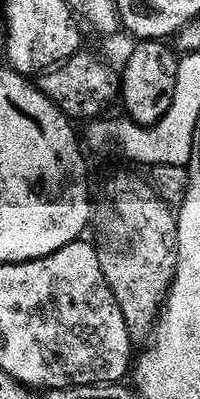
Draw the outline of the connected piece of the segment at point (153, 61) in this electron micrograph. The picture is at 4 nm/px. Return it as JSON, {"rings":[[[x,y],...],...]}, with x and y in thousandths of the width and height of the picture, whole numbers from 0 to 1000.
{"rings":[[[705,100],[680,113],[625,155],[625,185],[615,175],[600,193],[610,218],[595,241],[615,256],[625,251],[640,303],[670,306],[690,321],[760,321],[805,308],[815,291],[855,281],[855,261],[875,261],[895,211],[895,135],[825,100]]]}

